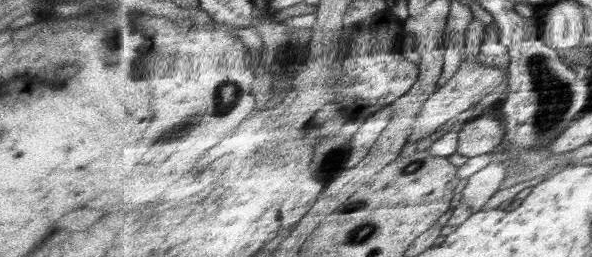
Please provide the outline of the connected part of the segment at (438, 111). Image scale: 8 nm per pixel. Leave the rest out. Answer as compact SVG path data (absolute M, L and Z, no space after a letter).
M476 20L469 25L465 49L467 54L464 54L463 62L461 62L461 66L459 66L459 72L457 72L455 77L451 78L447 84L439 87L439 90L423 104L423 110L419 112L419 118L415 120L415 126L411 126L409 143L417 143L417 141L429 137L433 131L437 131L439 127L443 127L443 125L449 123L451 119L455 119L459 113L463 113L463 111L471 109L473 105L477 105L483 97L487 97L489 93L493 93L504 78L510 81L508 69L502 71L497 67L483 66L483 64L475 58L475 55L479 53L479 47L481 47L483 41L485 41L485 29L486 26Z

